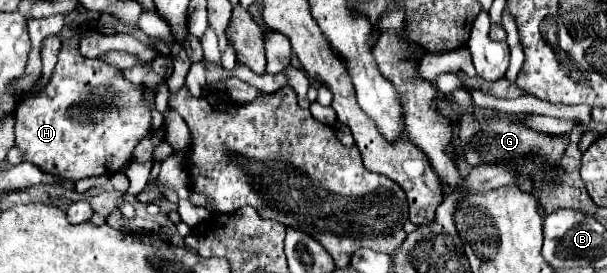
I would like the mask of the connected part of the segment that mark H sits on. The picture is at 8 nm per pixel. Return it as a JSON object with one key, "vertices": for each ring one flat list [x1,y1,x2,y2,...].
{"vertices":[[76,34,62,42,58,62,48,84,36,92,26,94,16,104,16,146,24,150,28,162,74,182,90,176,116,174,132,162,134,148,152,132,152,116,144,100,146,90,148,86,126,80,120,68,110,66,98,58,84,58,80,54,80,36]]}

